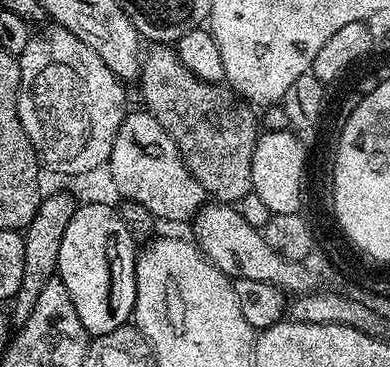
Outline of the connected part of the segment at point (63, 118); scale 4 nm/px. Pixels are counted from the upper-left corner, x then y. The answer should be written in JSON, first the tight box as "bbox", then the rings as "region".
{"bbox":[17,26,129,178],"region":[[[58,26],[36,31],[17,59],[21,70],[17,114],[40,161],[55,172],[64,172],[67,178],[106,165],[111,158],[113,138],[117,138],[117,130],[129,111],[124,81],[115,76],[77,34]]]}

